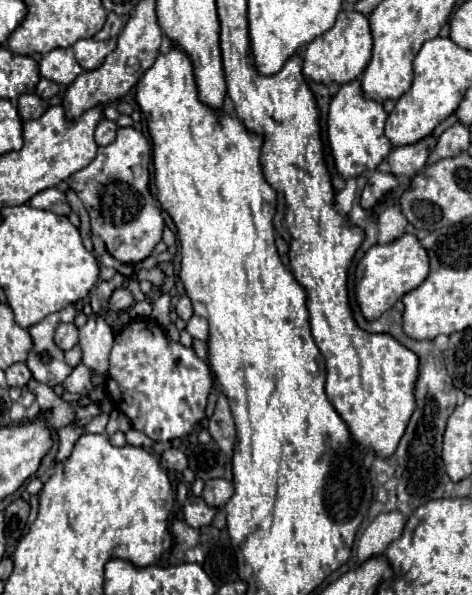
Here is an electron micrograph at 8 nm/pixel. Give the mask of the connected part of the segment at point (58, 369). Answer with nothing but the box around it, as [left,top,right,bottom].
[27,306,75,384]

